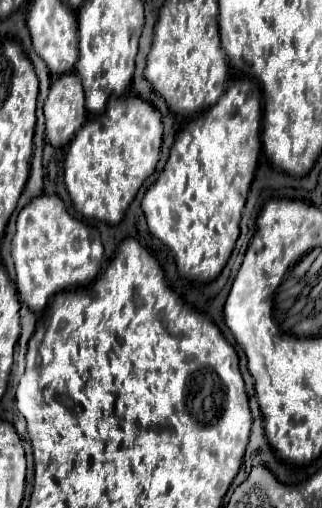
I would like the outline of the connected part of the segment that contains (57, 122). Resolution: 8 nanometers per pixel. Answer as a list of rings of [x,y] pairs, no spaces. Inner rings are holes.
[[[69,71],[53,79],[45,101],[45,133],[53,147],[67,145],[85,121],[85,99],[79,75]]]

